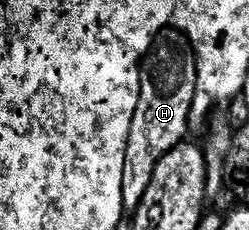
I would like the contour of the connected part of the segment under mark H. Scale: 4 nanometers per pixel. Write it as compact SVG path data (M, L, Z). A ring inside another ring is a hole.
M168 23L167 29L163 33L163 41L158 42L150 51L149 62L151 61L151 64L148 62L142 70L139 104L136 106L135 117L132 118L131 133L125 154L123 203L126 214L136 214L143 197L146 195L148 186L151 185L151 179L159 161L171 149L184 142L188 136L186 133L189 127L189 119L192 120L193 117L193 103L198 87L197 55L194 53L193 43L190 41L192 37L193 34L191 34L189 25Z

